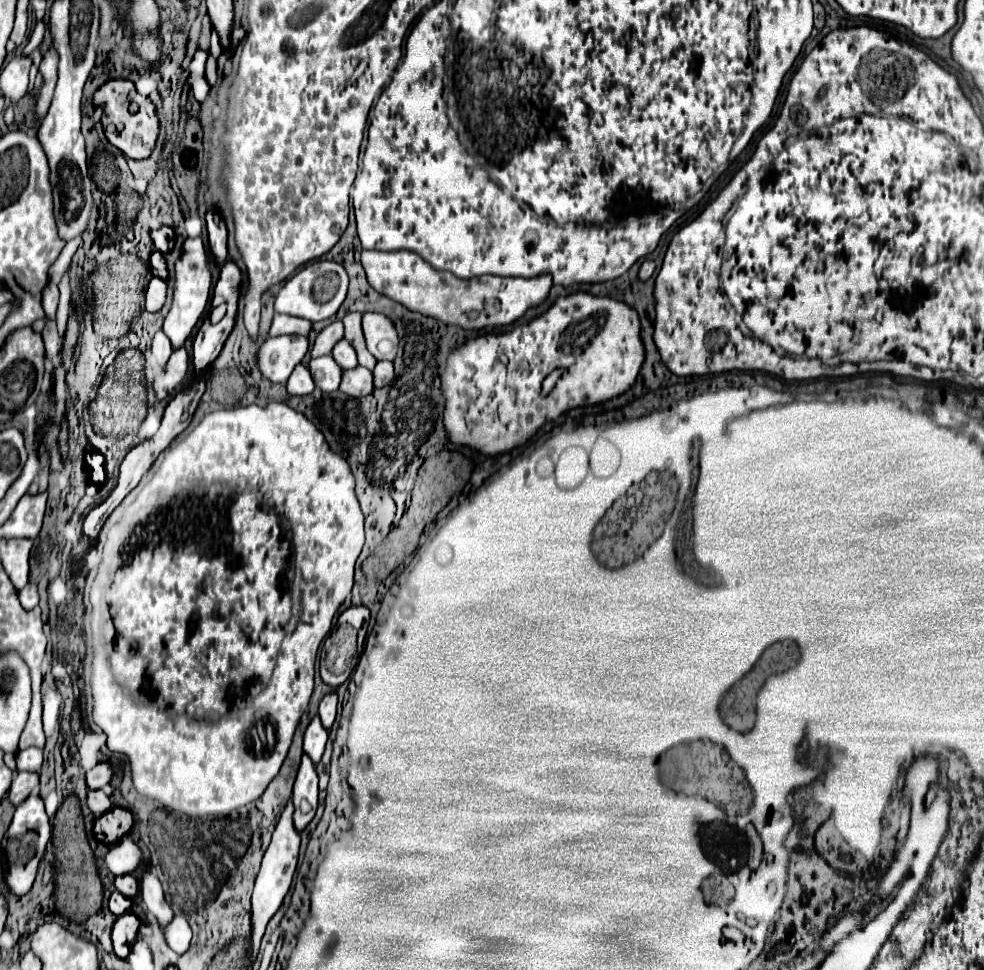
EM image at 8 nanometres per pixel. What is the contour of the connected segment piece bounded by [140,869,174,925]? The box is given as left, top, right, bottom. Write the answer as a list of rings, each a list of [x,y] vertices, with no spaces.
[[[146,869],[140,875],[140,897],[144,901],[144,907],[148,913],[152,913],[160,925],[166,925],[168,921],[172,921],[172,909],[164,899],[164,891],[162,885],[158,881],[158,877]]]

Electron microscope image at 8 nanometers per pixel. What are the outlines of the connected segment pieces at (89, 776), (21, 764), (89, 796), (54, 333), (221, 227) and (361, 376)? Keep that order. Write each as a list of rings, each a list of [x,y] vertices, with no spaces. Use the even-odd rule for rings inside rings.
[[[98,763],[94,769],[90,769],[86,773],[86,785],[88,789],[102,789],[106,785],[110,785],[114,771],[112,771],[112,763]]]
[[[24,749],[16,755],[16,763],[18,763],[18,771],[30,771],[40,773],[43,764],[43,749]]]
[[[88,791],[86,793],[86,805],[88,809],[100,817],[102,813],[106,813],[108,809],[112,809],[112,803],[110,803],[110,797],[104,793],[104,791]]]
[[[47,319],[46,325],[42,330],[42,338],[47,361],[55,360],[60,351],[60,337],[55,321]]]
[[[218,213],[206,215],[206,227],[208,227],[208,247],[218,267],[226,261],[226,225]]]
[[[354,367],[348,371],[342,371],[342,383],[340,391],[350,395],[350,397],[364,397],[372,393],[374,383],[372,383],[372,371],[364,367]]]

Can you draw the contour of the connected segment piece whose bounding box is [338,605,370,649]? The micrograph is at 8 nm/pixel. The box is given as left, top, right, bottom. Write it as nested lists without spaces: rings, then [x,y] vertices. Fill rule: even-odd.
[[[358,605],[358,607],[346,609],[346,611],[338,617],[338,625],[342,625],[342,623],[352,625],[357,631],[358,648],[363,649],[368,632],[369,620],[370,611],[368,611],[364,605]]]

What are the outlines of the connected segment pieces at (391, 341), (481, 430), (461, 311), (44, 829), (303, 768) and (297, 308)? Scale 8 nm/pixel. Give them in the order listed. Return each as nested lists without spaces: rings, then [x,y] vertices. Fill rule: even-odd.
[[[364,313],[362,315],[362,331],[366,339],[368,351],[380,361],[392,361],[396,357],[398,347],[398,333],[392,321],[382,313]]]
[[[584,291],[558,297],[544,315],[532,319],[530,323],[516,325],[516,329],[508,333],[486,333],[466,339],[462,345],[452,349],[452,353],[448,353],[446,369],[440,373],[444,391],[442,421],[444,429],[448,429],[448,441],[476,449],[482,457],[508,453],[514,447],[524,445],[546,421],[558,419],[570,409],[600,405],[626,393],[636,383],[644,357],[646,351],[640,337],[640,317],[636,309],[622,301],[596,297]],[[554,369],[564,369],[564,373],[554,391],[540,397],[542,381]]]
[[[362,251],[362,267],[368,283],[382,295],[402,303],[410,311],[436,317],[462,329],[484,329],[508,325],[520,319],[530,307],[540,305],[552,287],[548,273],[540,277],[478,277],[460,279],[448,271],[436,271],[430,263],[412,251]]]
[[[34,795],[34,797],[28,797],[22,805],[16,807],[16,813],[14,813],[14,819],[12,823],[8,825],[8,831],[4,833],[4,839],[2,839],[2,853],[6,855],[6,885],[8,885],[8,891],[14,893],[16,897],[22,897],[30,891],[32,883],[34,883],[34,877],[36,877],[36,869],[38,869],[38,853],[36,853],[36,845],[38,841],[42,843],[48,843],[50,841],[50,821],[46,817],[46,811],[44,811],[44,801],[42,797]]]
[[[304,755],[300,763],[298,777],[294,783],[292,803],[294,803],[294,825],[296,831],[302,833],[314,819],[318,807],[318,775],[308,755]]]
[[[314,261],[314,263],[306,265],[304,269],[300,269],[292,279],[288,279],[284,283],[280,293],[276,295],[274,311],[302,317],[308,321],[322,321],[322,319],[332,317],[338,311],[338,307],[346,299],[346,291],[348,291],[348,275],[340,263]]]

